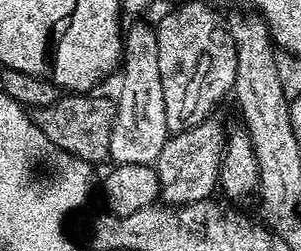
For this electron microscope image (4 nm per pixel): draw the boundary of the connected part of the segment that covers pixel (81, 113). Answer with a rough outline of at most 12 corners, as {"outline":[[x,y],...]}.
{"outline":[[63,93],[34,108],[52,148],[107,163],[115,105]]}

